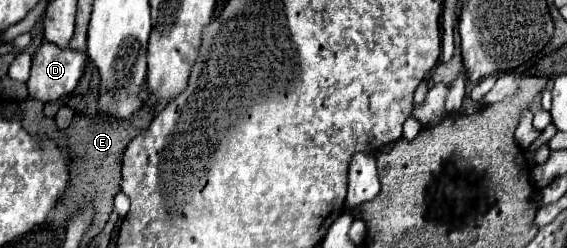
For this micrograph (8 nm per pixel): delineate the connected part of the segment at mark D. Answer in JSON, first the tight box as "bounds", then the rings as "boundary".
{"bounds":[27,42,85,102],"boundary":[[[43,42],[33,56],[31,76],[27,80],[29,96],[51,102],[69,94],[85,72],[85,58],[81,50]]]}

